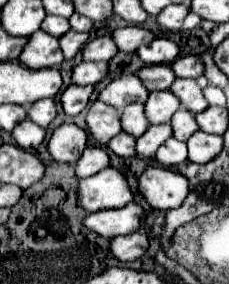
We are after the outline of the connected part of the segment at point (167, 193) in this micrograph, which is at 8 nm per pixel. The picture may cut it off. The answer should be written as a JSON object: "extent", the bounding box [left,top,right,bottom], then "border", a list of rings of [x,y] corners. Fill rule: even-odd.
{"extent":[138,167,190,211],"border":[[[148,167],[138,179],[138,189],[154,209],[168,211],[188,197],[190,183],[176,169]]]}

